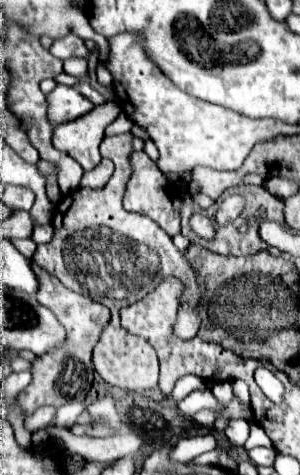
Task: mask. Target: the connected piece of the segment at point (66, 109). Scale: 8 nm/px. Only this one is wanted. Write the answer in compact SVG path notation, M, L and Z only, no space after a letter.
M57 86L47 96L47 102L49 102L49 116L53 124L71 122L91 112L91 108L95 106L89 98L85 98L77 88L71 88L71 86Z

